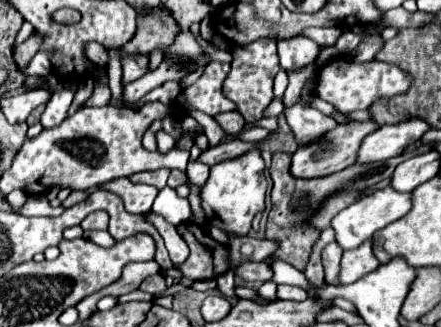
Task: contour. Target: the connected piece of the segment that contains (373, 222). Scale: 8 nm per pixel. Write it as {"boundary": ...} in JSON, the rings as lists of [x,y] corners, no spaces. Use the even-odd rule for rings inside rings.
{"boundary":[[[385,187],[381,191],[375,191],[373,195],[369,197],[363,197],[361,201],[355,201],[353,205],[349,205],[347,209],[343,209],[333,221],[331,221],[331,227],[335,229],[337,233],[337,243],[343,247],[343,249],[353,249],[353,247],[359,247],[363,241],[371,239],[375,231],[387,227],[389,223],[401,219],[403,215],[407,215],[411,211],[413,203],[411,203],[411,193],[401,193],[401,191],[395,191],[393,187]]]}

